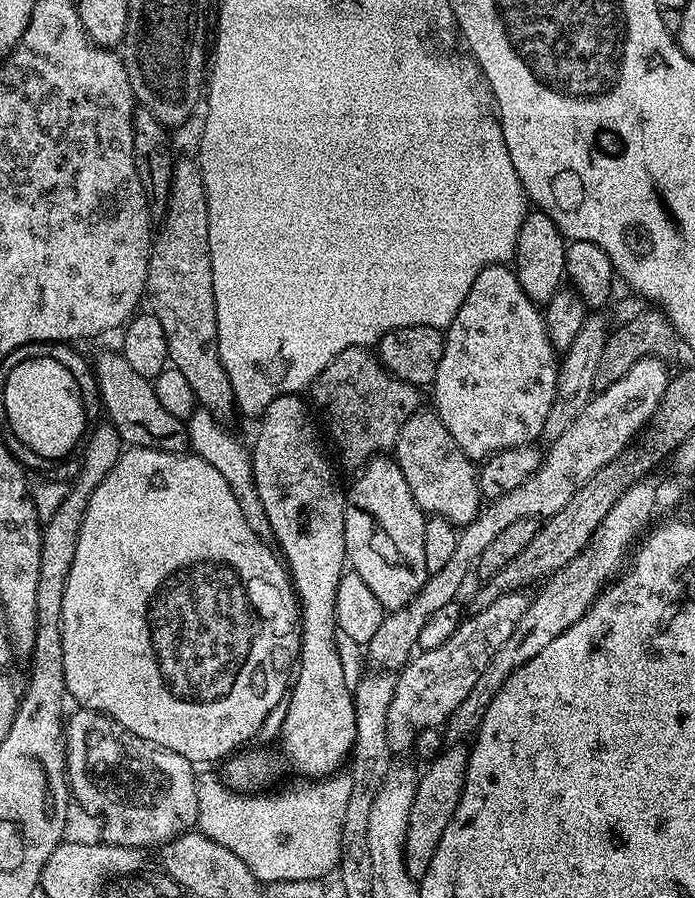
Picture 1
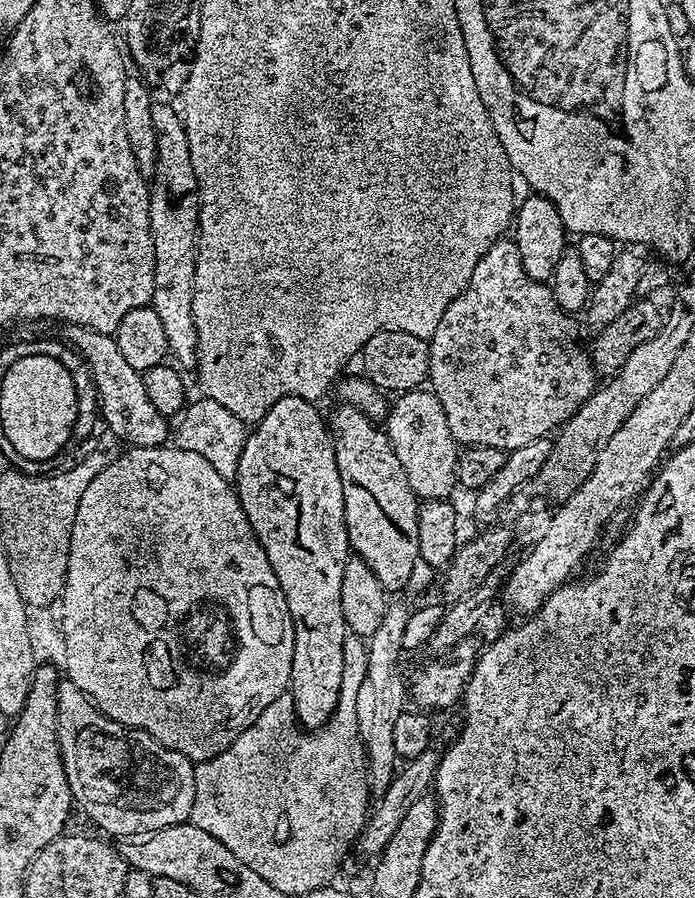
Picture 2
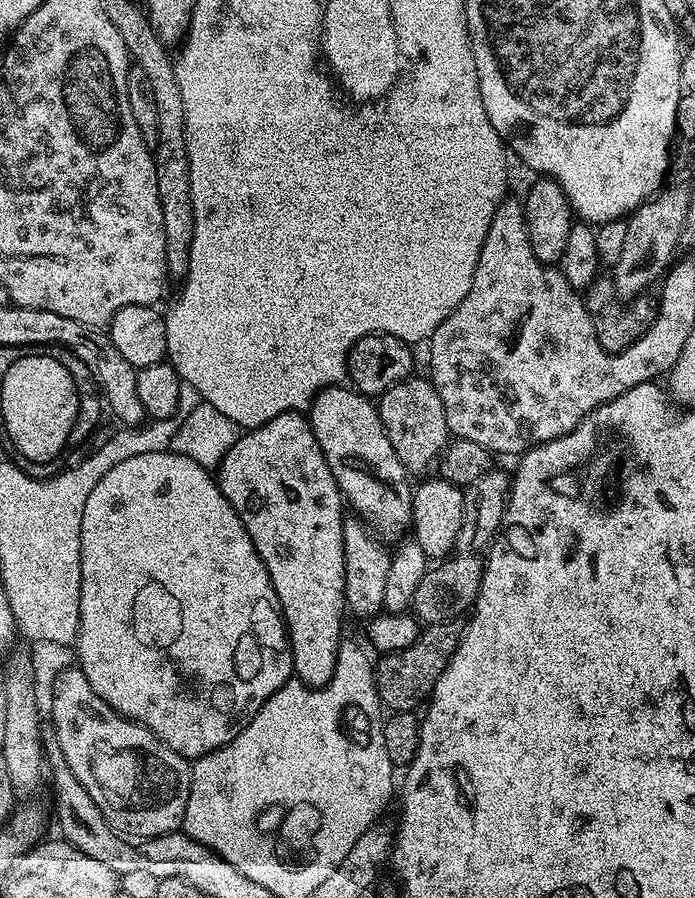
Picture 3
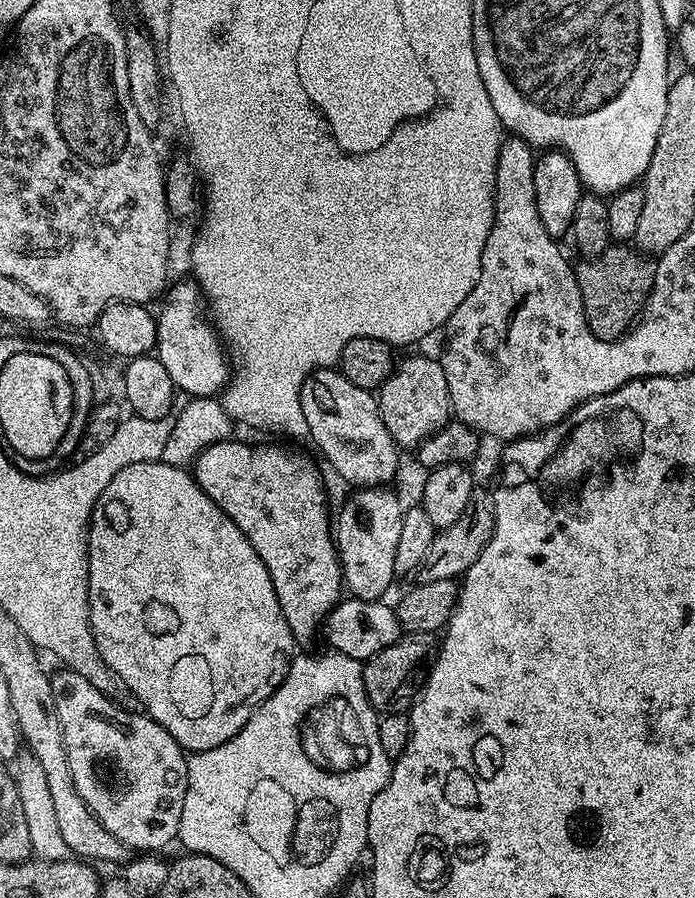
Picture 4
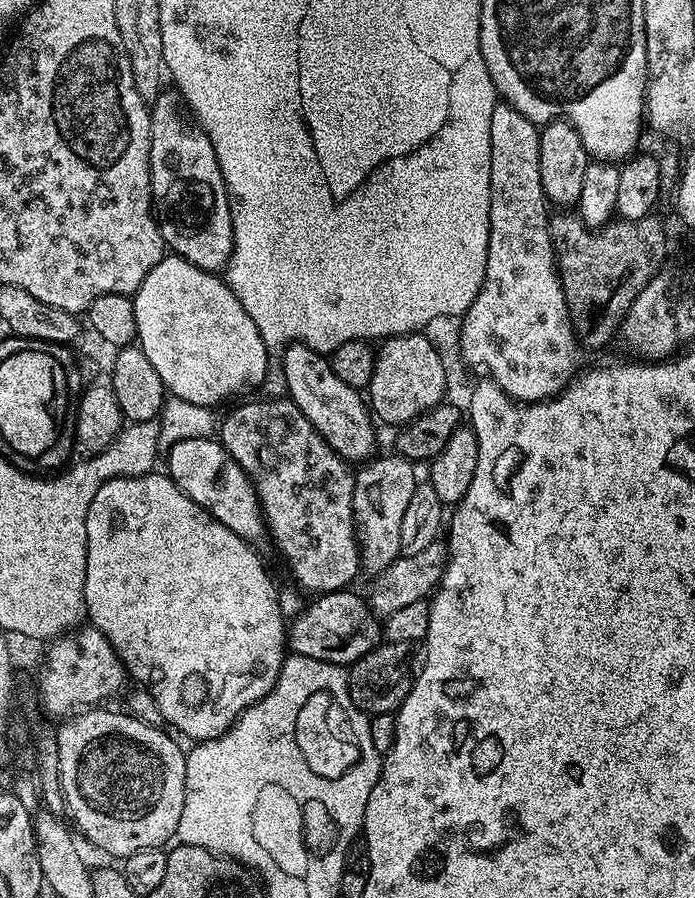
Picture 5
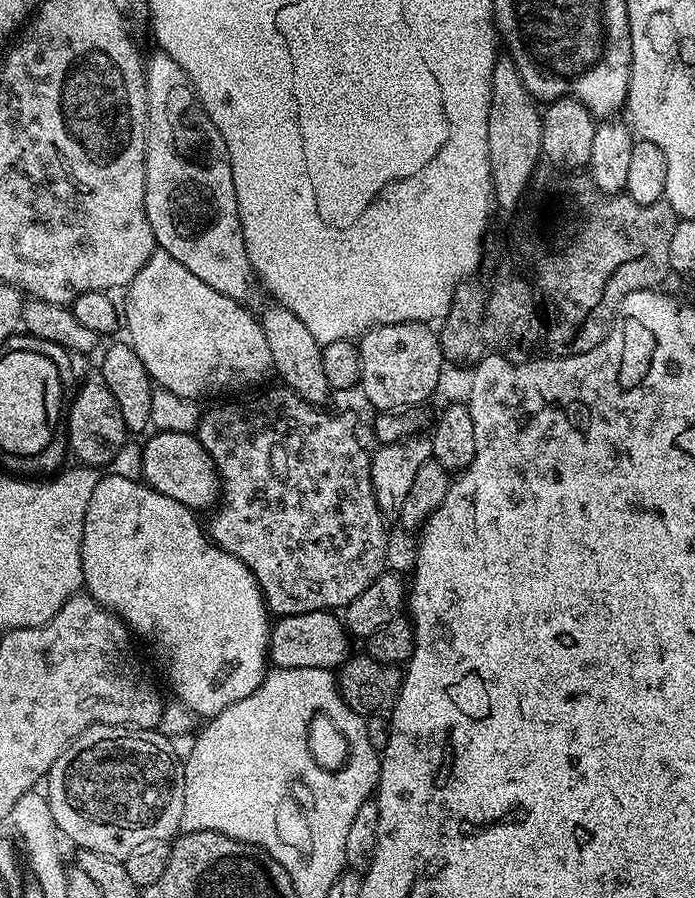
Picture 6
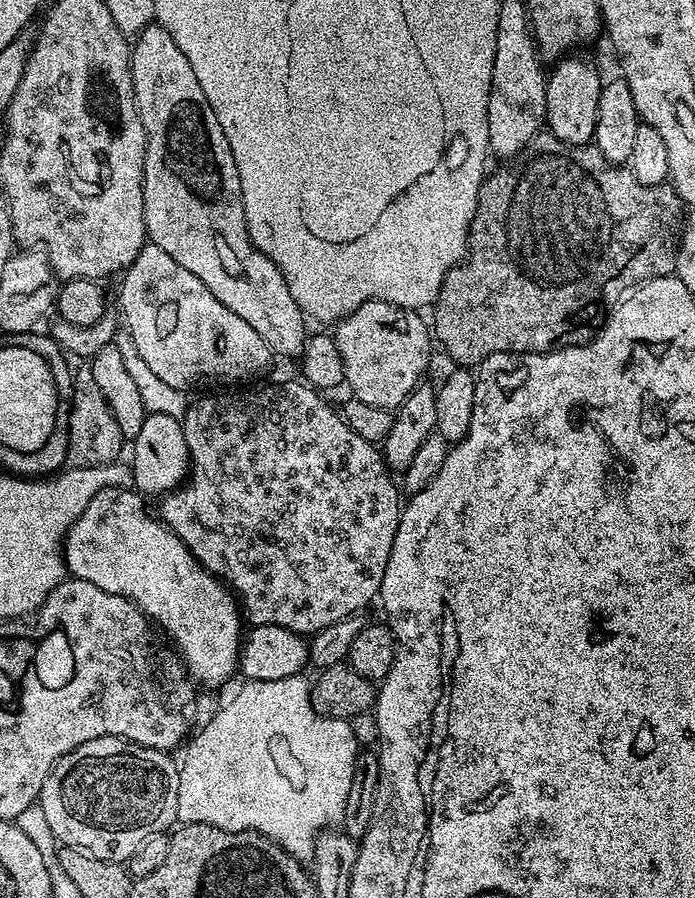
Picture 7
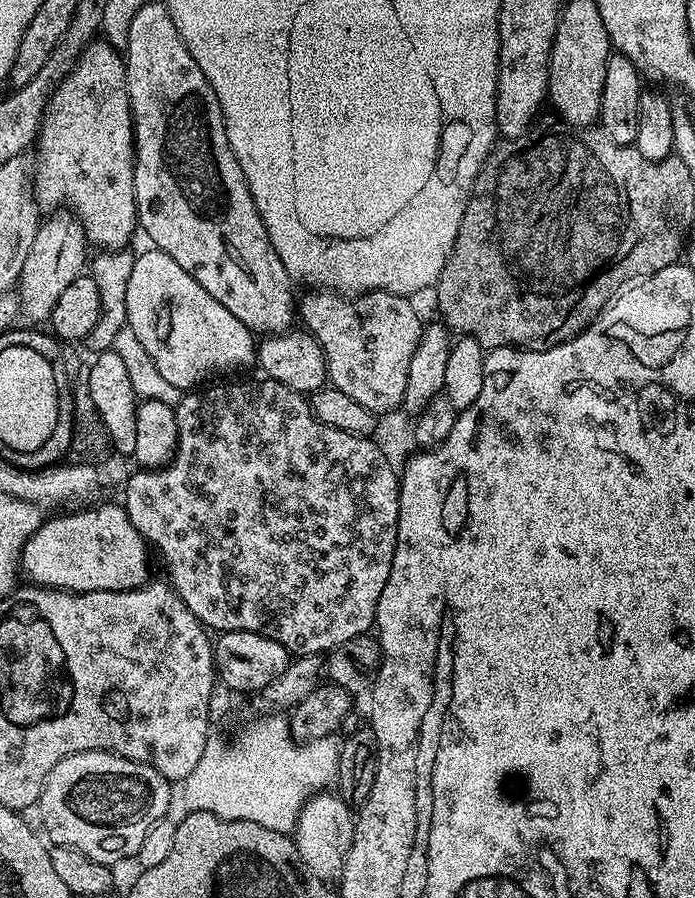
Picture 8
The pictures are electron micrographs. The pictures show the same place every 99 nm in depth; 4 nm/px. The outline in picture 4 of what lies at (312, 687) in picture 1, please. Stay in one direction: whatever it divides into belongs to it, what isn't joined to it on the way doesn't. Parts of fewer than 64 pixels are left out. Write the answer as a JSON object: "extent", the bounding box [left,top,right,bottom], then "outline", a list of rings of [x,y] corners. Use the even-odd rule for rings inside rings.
{"extent":[194,438,342,645],"outline":[[[229,438],[222,442],[218,442],[214,446],[210,446],[206,450],[202,450],[202,454],[196,457],[194,461],[194,475],[196,481],[198,482],[198,486],[202,486],[204,493],[231,518],[234,522],[234,526],[238,526],[238,530],[242,530],[242,534],[246,534],[246,538],[250,542],[250,546],[254,546],[258,558],[262,558],[266,570],[270,574],[270,582],[274,582],[274,594],[278,594],[278,606],[282,606],[282,614],[290,626],[293,641],[295,641],[297,645],[308,644],[315,636],[318,636],[325,618],[328,617],[328,613],[331,612],[342,599],[340,557],[336,551],[336,541],[333,536],[334,528],[330,523],[330,516],[328,520],[328,496],[324,493],[324,484],[320,481],[320,472],[312,465],[310,457],[303,456],[302,453],[295,452],[292,448],[279,448],[276,444],[243,444],[242,441],[236,439],[237,438]]]}

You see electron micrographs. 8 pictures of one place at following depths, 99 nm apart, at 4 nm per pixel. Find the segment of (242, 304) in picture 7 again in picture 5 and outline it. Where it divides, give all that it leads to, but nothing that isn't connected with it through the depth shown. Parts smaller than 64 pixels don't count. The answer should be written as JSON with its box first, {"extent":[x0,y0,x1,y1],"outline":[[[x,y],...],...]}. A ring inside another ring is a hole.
{"extent":[150,90,377,462],"outline":[[[165,90],[157,100],[151,101],[152,141],[150,142],[150,174],[152,175],[152,203],[158,217],[160,233],[165,245],[175,255],[183,256],[203,272],[219,273],[227,269],[234,246],[234,226],[232,225],[232,201],[228,199],[228,187],[222,178],[214,146],[204,133],[204,128],[196,122],[196,117],[188,111],[184,97],[175,90]],[[293,342],[283,349],[282,355],[287,395],[298,406],[298,410],[302,410],[306,418],[310,418],[310,422],[322,434],[322,438],[326,438],[328,445],[342,459],[349,462],[367,461],[377,451],[377,425],[365,397],[357,389],[346,386],[346,382],[342,382],[338,374],[334,374],[325,353],[315,352],[310,350],[310,346]]]}

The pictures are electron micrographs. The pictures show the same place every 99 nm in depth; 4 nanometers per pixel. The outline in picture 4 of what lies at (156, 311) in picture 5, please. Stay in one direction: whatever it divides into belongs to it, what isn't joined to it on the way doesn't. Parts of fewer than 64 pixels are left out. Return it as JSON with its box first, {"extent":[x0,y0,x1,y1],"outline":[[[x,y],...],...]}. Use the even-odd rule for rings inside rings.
{"extent":[154,283,230,398],"outline":[[[173,283],[159,301],[160,312],[158,308],[158,315],[155,317],[154,352],[160,357],[162,366],[166,366],[166,374],[170,374],[170,378],[181,393],[189,392],[187,395],[192,398],[215,397],[230,379],[230,368],[226,363],[226,348],[215,327],[206,319],[206,304],[200,289],[195,283],[187,283],[176,285]]]}

